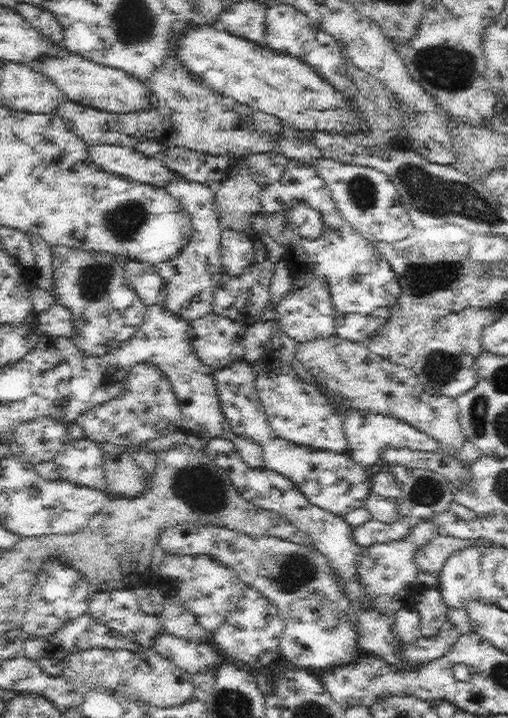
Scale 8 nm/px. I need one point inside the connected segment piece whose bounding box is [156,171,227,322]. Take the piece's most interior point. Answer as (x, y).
(199, 269)

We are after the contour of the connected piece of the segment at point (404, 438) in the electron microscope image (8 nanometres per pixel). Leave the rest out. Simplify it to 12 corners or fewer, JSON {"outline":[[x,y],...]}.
{"outline":[[360,409],[345,419],[347,454],[369,470],[382,446],[438,451],[404,419]]}

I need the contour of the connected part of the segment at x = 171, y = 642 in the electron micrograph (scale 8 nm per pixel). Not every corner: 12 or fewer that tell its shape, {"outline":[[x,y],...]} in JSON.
{"outline":[[163,628],[150,649],[194,676],[224,659],[213,645],[184,641]]}

